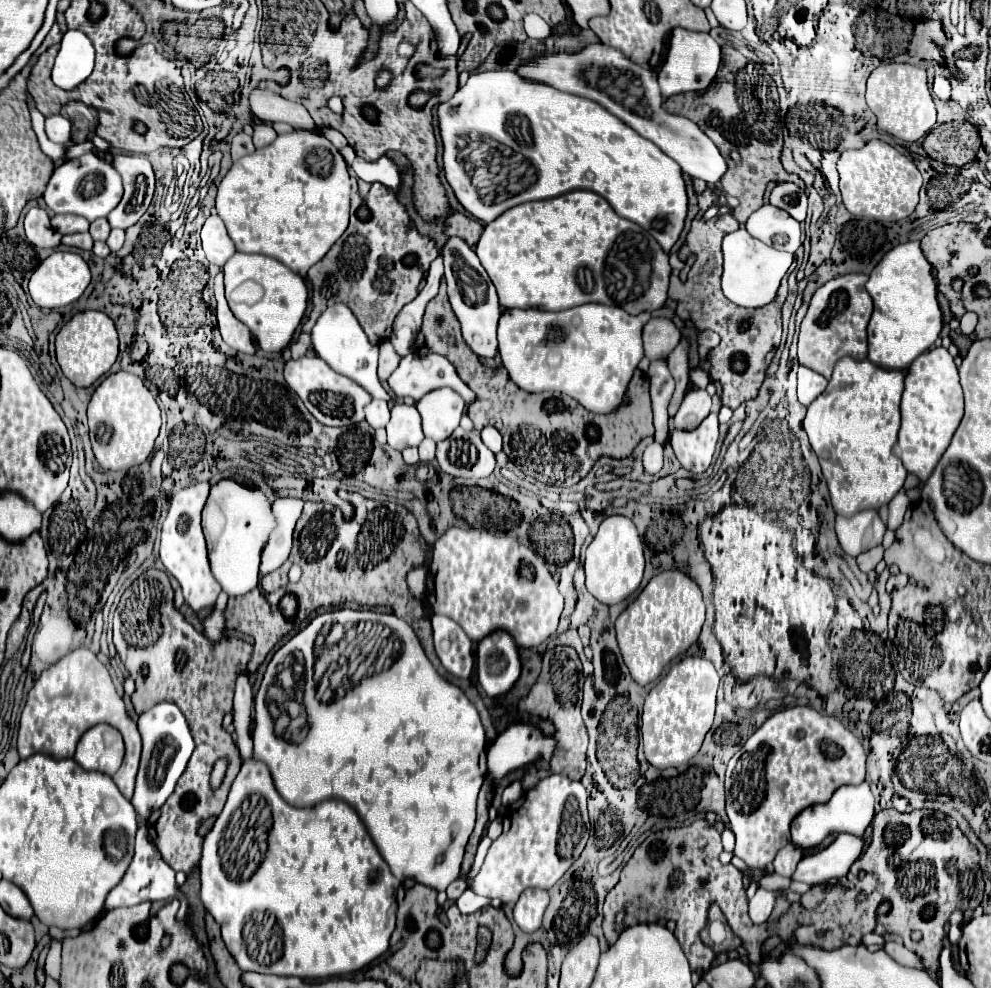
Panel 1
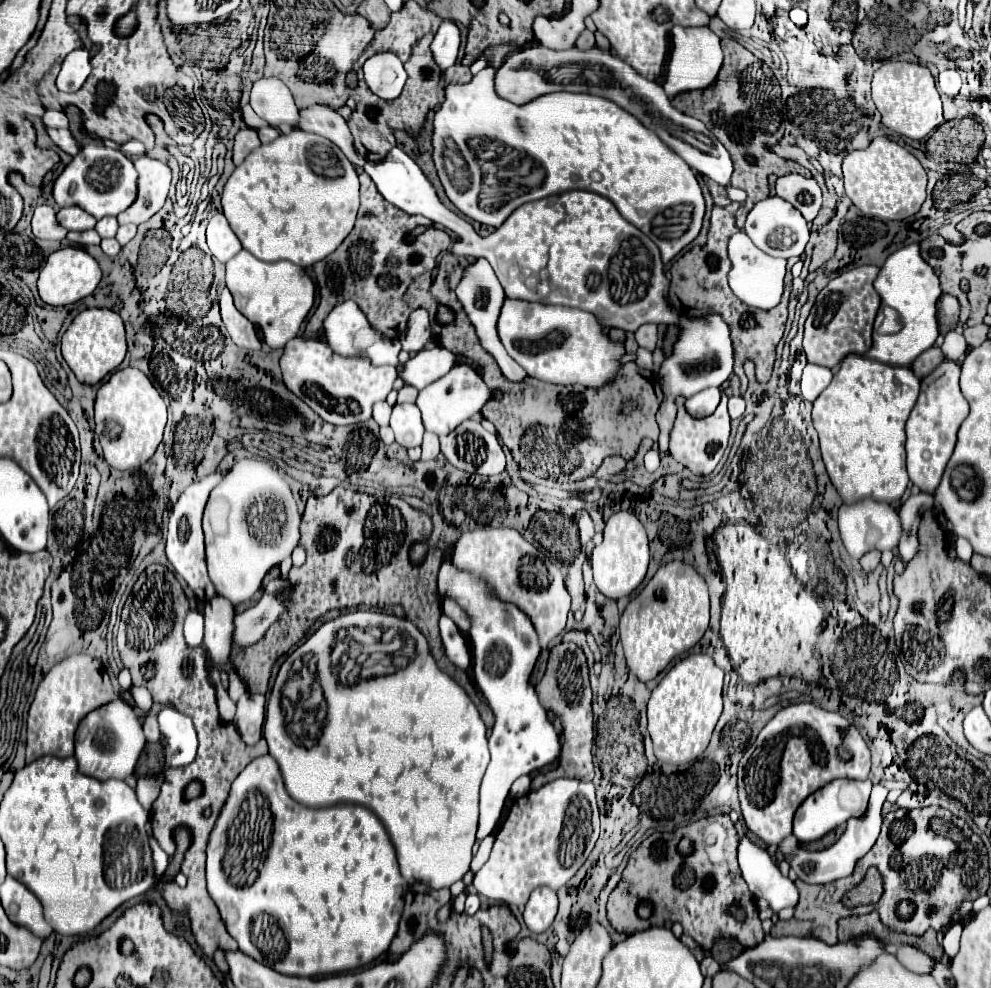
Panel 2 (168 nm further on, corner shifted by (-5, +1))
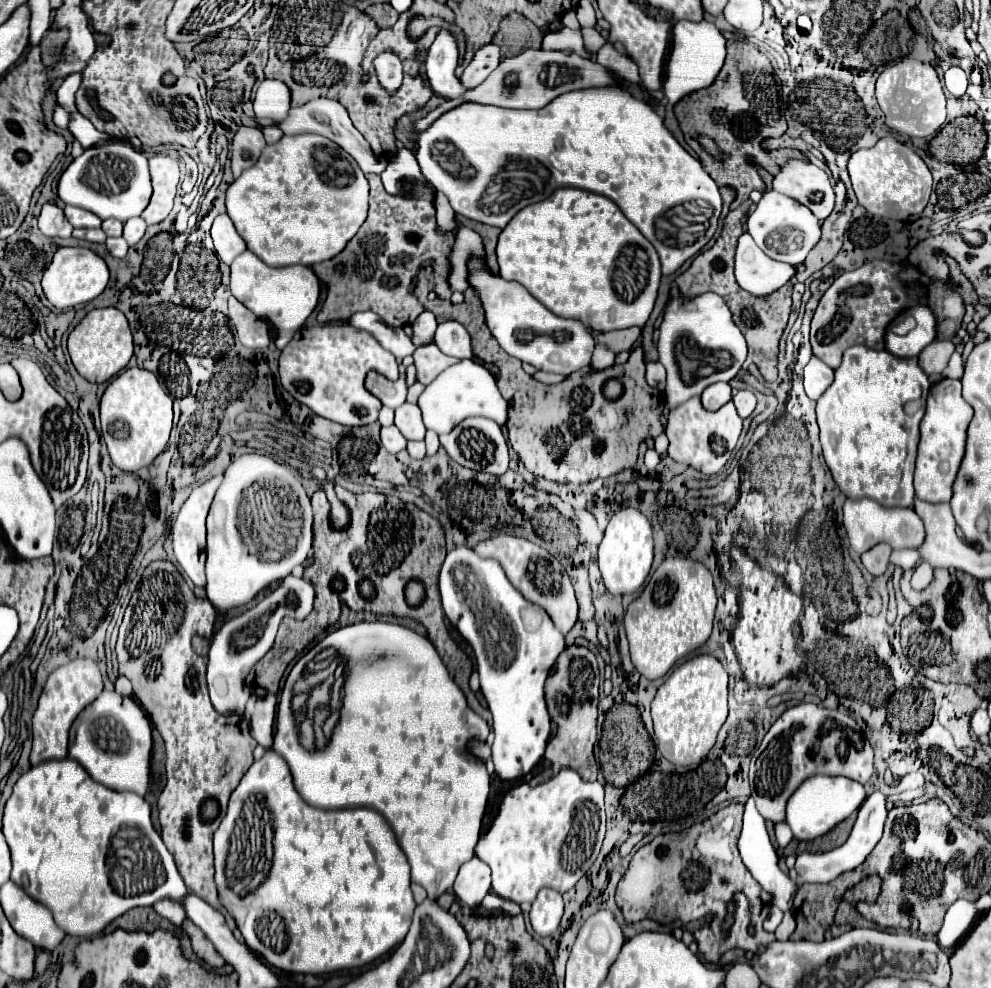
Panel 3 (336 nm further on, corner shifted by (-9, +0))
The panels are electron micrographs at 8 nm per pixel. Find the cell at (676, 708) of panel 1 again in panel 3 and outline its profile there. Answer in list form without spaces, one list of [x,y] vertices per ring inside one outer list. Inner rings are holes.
[[[698,655],[682,663],[658,687],[652,701],[658,751],[676,766],[698,767],[716,743],[716,735],[728,717],[728,673],[712,655]]]

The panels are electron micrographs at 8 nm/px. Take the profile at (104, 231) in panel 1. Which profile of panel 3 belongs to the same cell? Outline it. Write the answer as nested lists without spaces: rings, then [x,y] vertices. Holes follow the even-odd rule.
[[[106,219],[102,221],[102,229],[108,237],[120,237],[122,235],[122,223],[118,219]]]

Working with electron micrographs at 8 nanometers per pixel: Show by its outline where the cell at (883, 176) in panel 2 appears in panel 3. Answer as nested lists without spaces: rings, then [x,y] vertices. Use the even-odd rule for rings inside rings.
[[[884,137],[874,147],[858,149],[856,153],[852,153],[848,171],[858,203],[868,213],[878,217],[906,219],[910,215],[920,215],[932,191],[932,175],[926,163],[910,147],[898,143],[892,137]]]

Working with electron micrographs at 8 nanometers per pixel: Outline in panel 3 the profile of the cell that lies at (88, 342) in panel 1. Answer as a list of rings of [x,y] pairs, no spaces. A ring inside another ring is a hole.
[[[106,307],[106,309],[92,309],[70,333],[68,337],[68,351],[70,359],[76,367],[76,371],[90,383],[104,383],[112,379],[118,371],[122,371],[132,353],[132,333],[128,327],[128,319],[124,317],[122,311],[116,307]]]

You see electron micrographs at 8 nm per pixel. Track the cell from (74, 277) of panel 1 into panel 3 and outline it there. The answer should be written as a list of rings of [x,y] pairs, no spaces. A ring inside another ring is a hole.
[[[60,247],[54,253],[52,263],[48,265],[48,269],[42,275],[42,289],[44,289],[46,299],[54,307],[66,309],[66,307],[76,307],[80,303],[88,303],[94,297],[98,297],[106,289],[108,279],[110,279],[108,265],[104,263],[102,257],[98,257],[90,249],[82,249],[82,247]],[[72,287],[74,287],[74,291],[72,291]]]

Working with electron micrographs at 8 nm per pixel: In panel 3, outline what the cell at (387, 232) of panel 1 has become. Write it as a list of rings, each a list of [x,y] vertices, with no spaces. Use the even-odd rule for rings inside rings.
[[[370,173],[366,177],[370,183],[368,219],[338,257],[312,265],[318,279],[330,289],[322,311],[318,313],[318,321],[346,321],[356,311],[374,311],[388,325],[404,327],[414,323],[424,311],[422,303],[412,293],[412,281],[418,275],[418,269],[426,261],[448,257],[454,235],[438,235],[434,231],[434,197],[430,187],[412,183],[410,193],[390,195],[382,187],[380,175]],[[424,217],[428,217],[428,221],[424,221]]]

